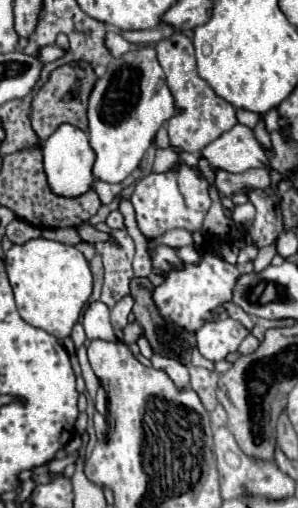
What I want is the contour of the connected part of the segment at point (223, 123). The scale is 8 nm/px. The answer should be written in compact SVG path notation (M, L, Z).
M181 31L173 33L173 37L163 39L157 43L157 55L159 63L165 71L167 85L173 91L177 107L183 109L181 115L171 117L167 121L167 131L169 131L169 141L171 147L177 147L187 153L199 153L203 147L207 147L211 141L227 133L231 127L237 125L237 115L233 105L223 101L215 91L207 85L197 75L197 63L195 63L195 53L193 53L193 43L189 37L185 37Z

